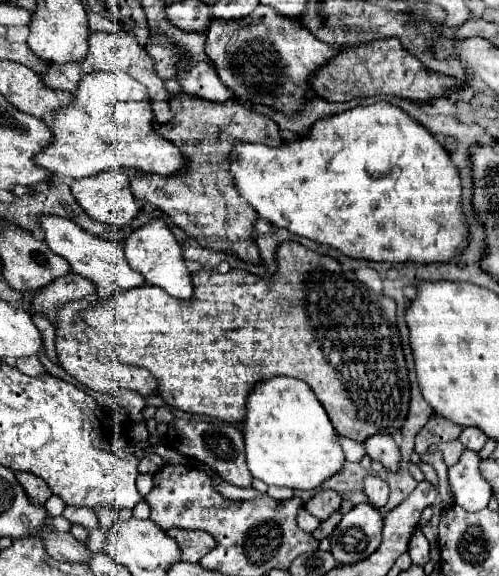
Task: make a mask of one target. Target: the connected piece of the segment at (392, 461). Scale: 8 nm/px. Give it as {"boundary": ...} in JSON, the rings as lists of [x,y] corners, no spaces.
{"boundary":[[[373,434],[367,438],[367,442],[363,442],[363,446],[373,460],[379,460],[389,470],[397,470],[401,454],[399,454],[399,446],[393,442],[391,436]]]}

